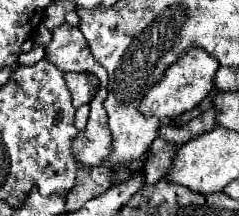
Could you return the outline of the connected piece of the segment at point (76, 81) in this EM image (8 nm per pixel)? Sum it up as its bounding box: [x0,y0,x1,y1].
[65,73,99,107]

